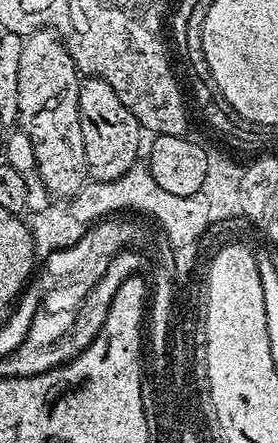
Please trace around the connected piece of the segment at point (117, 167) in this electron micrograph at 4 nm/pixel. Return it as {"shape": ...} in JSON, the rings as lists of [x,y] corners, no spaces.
{"shape":[[[91,76],[81,82],[79,91],[79,119],[85,146],[89,176],[95,182],[110,183],[120,179],[137,164],[143,127],[130,109],[106,82]]]}

